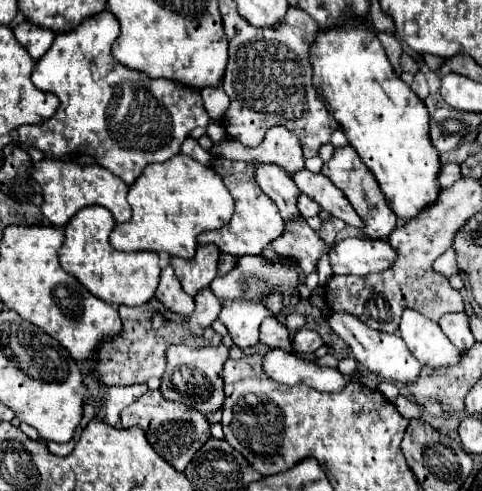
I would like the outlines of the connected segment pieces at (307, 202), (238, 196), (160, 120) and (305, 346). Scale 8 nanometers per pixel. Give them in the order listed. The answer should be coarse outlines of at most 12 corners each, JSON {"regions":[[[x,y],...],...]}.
{"regions":[[[299,197],[297,207],[303,217],[319,215],[321,207],[313,199]],[[215,159],[235,199],[229,227],[199,235],[233,257],[259,255],[285,231],[245,161]],[[109,11],[31,79],[61,105],[23,145],[127,185],[209,123],[201,93],[119,65]],[[299,329],[293,339],[297,353],[315,353],[323,345],[317,331]]]}

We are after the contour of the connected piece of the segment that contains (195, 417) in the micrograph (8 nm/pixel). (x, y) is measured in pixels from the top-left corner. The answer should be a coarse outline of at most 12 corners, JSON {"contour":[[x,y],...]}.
{"contour":[[147,391],[121,411],[177,471],[211,437],[199,411]]}

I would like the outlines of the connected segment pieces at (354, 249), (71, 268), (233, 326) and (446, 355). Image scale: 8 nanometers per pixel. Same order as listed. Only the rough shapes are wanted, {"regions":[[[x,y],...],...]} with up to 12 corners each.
{"regions":[[[343,239],[329,253],[333,275],[393,267],[387,239]],[[105,207],[65,225],[59,263],[99,299],[153,299],[159,255],[115,251]],[[223,303],[219,319],[241,349],[259,343],[271,311],[261,303]],[[417,311],[403,313],[399,335],[431,369],[457,365],[461,351]]]}

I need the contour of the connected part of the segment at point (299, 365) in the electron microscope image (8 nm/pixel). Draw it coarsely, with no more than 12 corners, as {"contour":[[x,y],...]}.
{"contour":[[269,349],[263,371],[283,385],[341,391],[359,381],[283,349]]}

